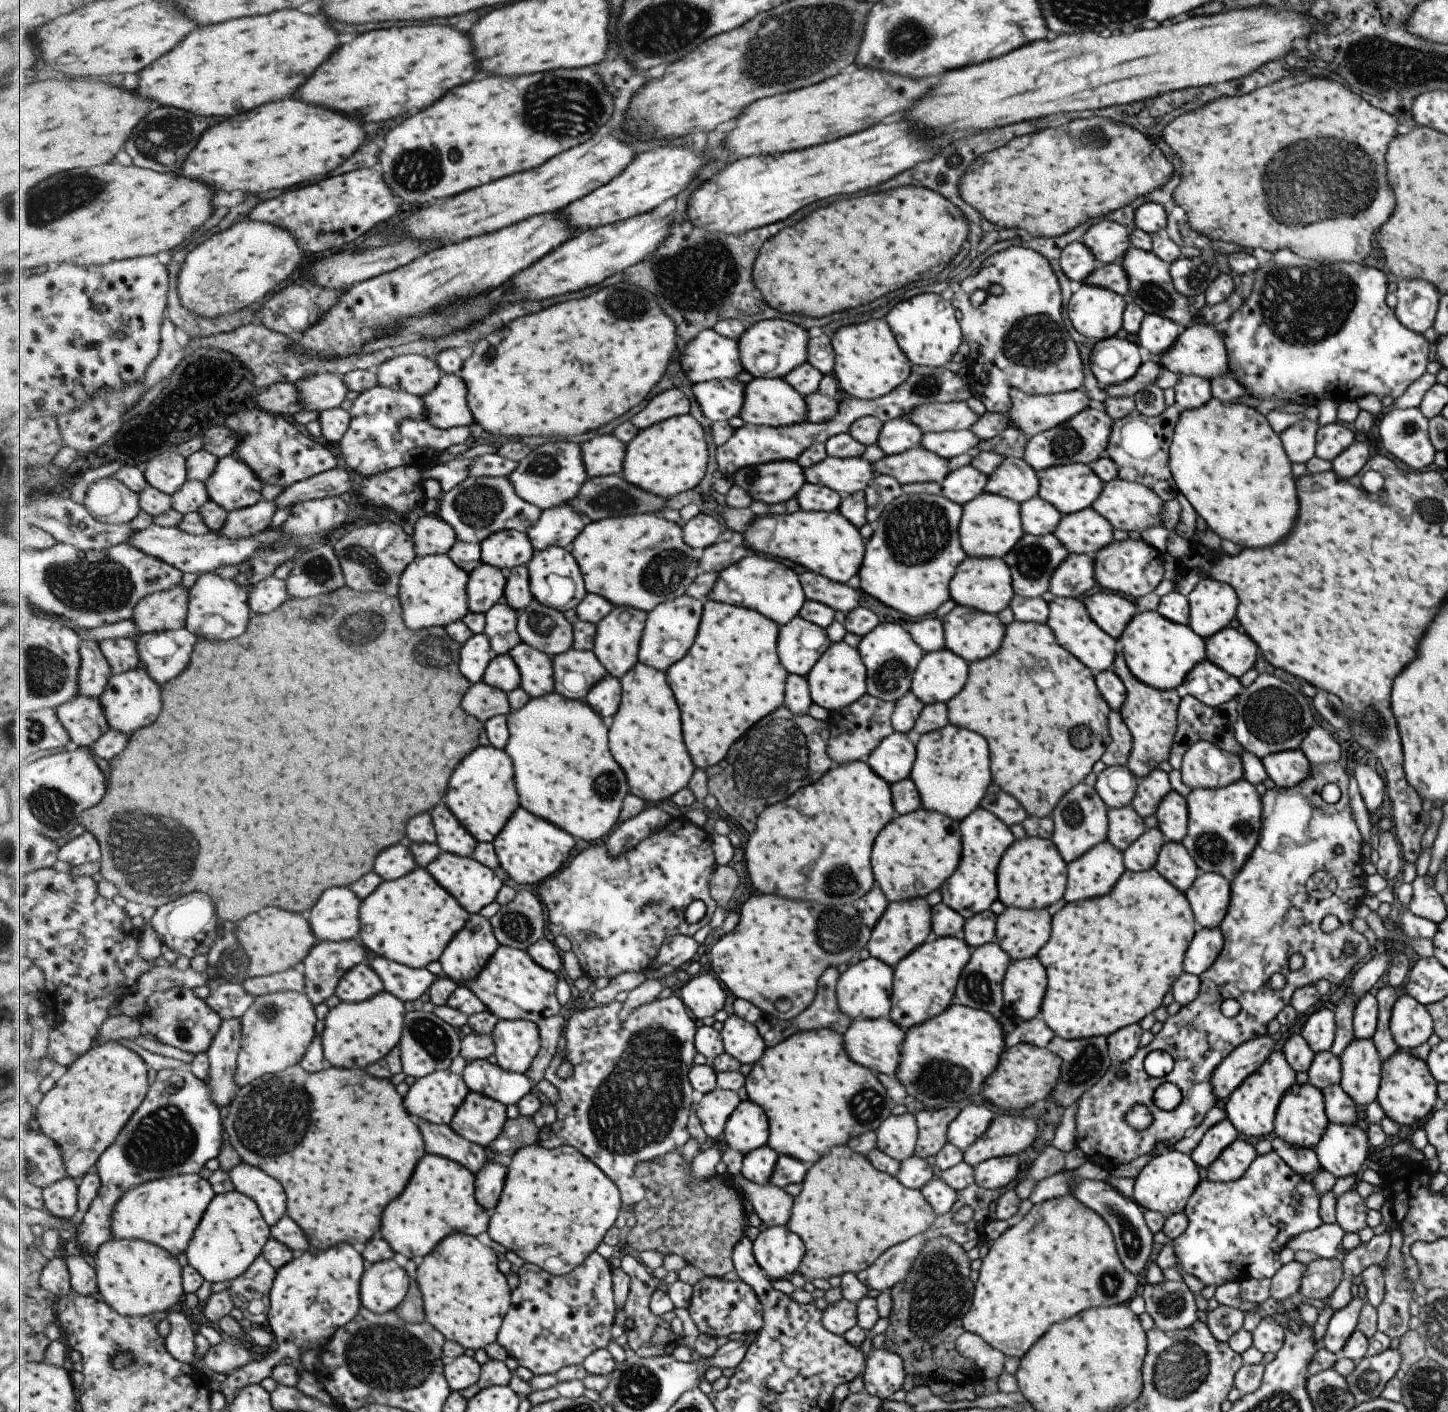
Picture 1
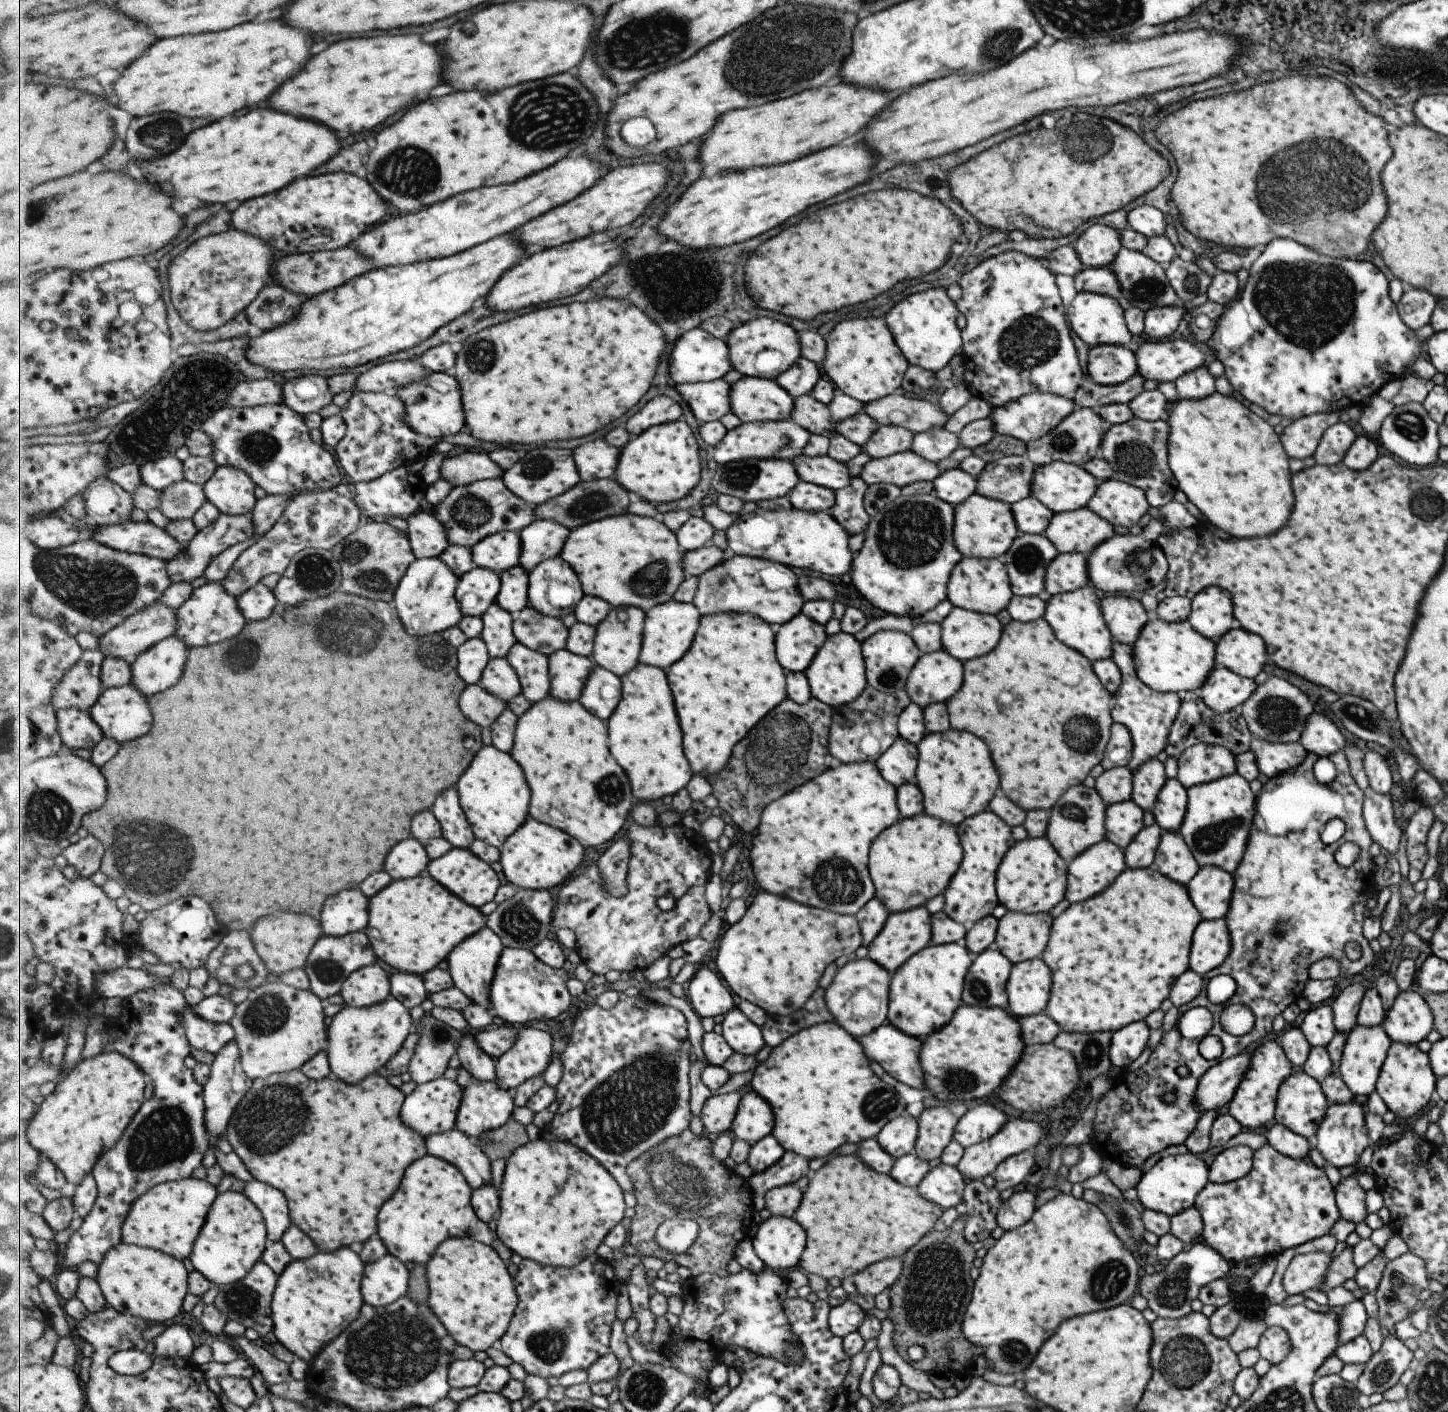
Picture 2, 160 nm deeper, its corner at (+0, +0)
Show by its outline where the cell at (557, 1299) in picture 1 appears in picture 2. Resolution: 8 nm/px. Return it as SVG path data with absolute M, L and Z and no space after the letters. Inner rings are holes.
M592 1255L576 1267L555 1268L524 1259L518 1269L514 1281L520 1304L507 1334L498 1343L515 1363L523 1366L530 1375L537 1375L543 1379L560 1378L573 1370L587 1371L601 1359L601 1356L611 1353L611 1332L617 1318L619 1300L617 1288L624 1283L617 1280L610 1262Z

